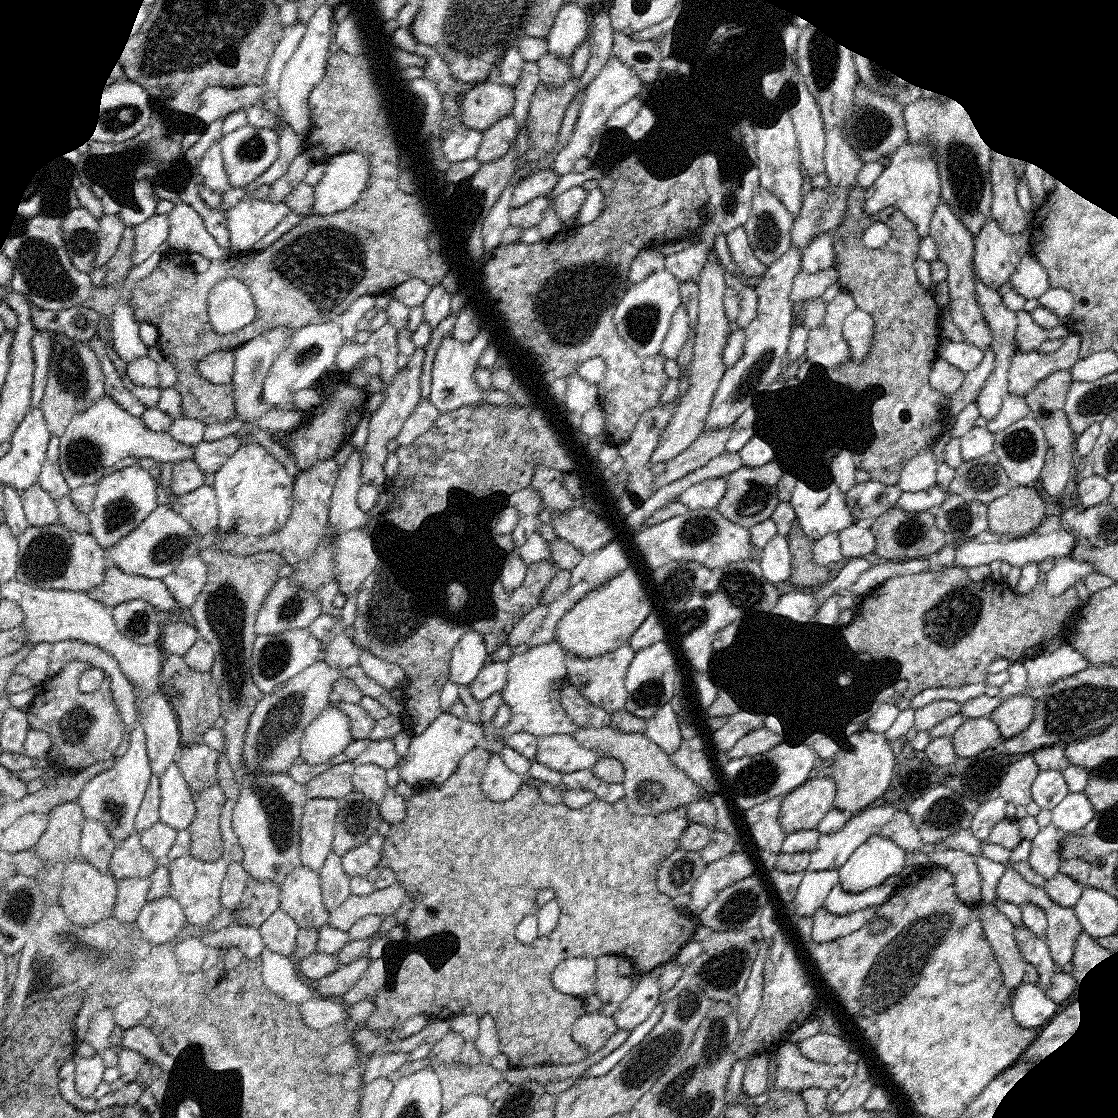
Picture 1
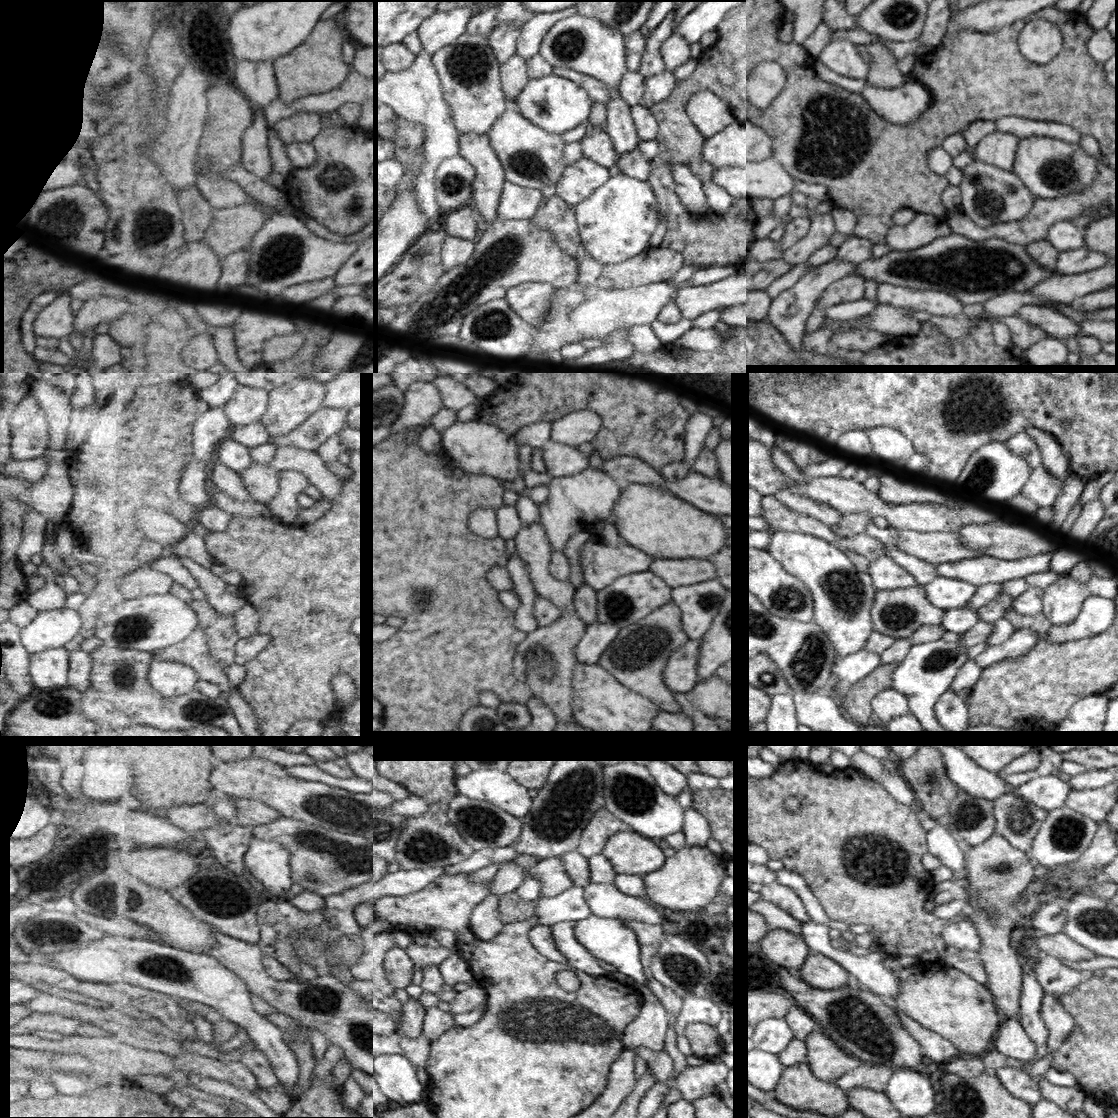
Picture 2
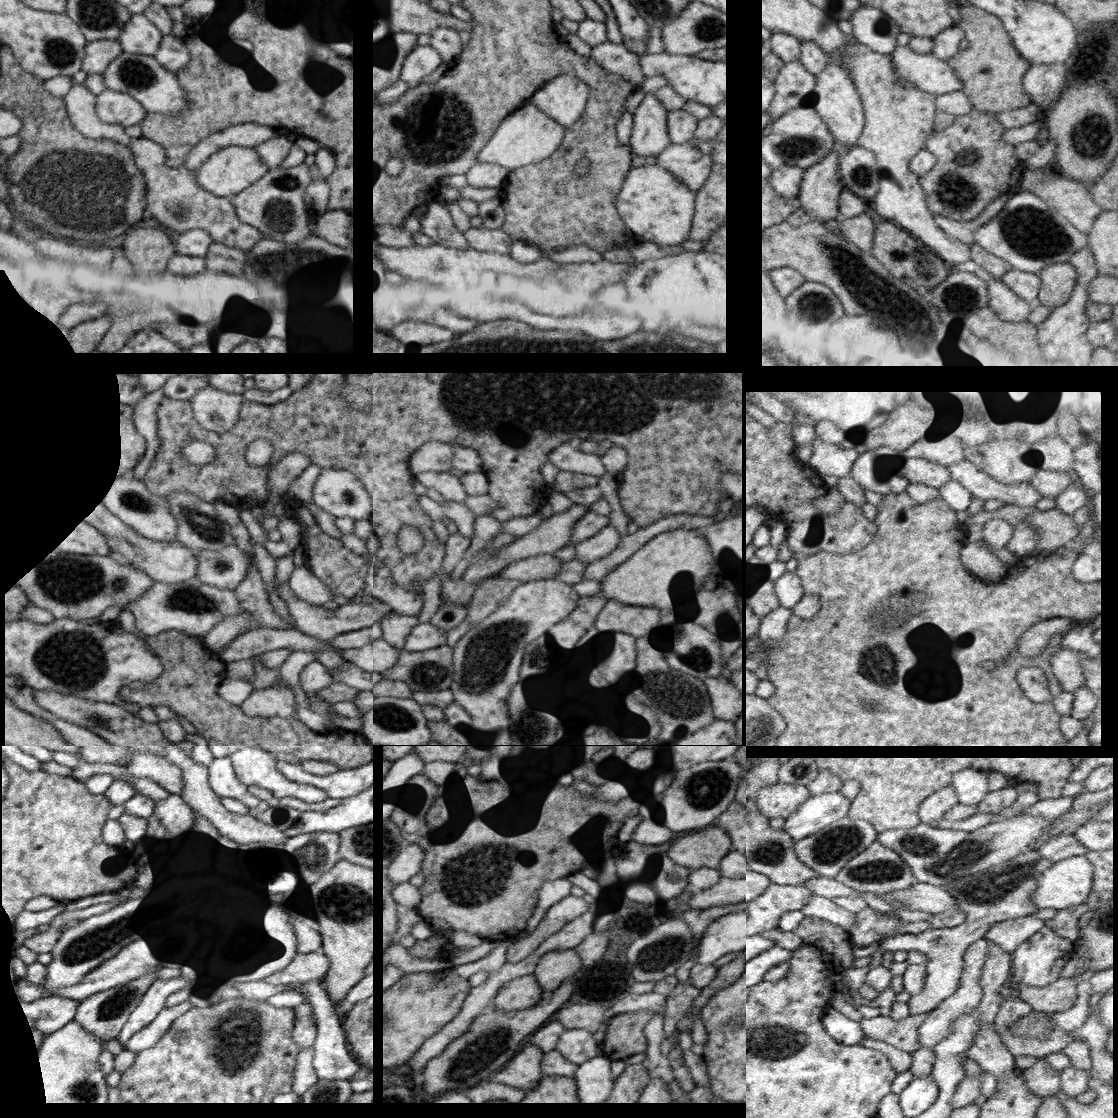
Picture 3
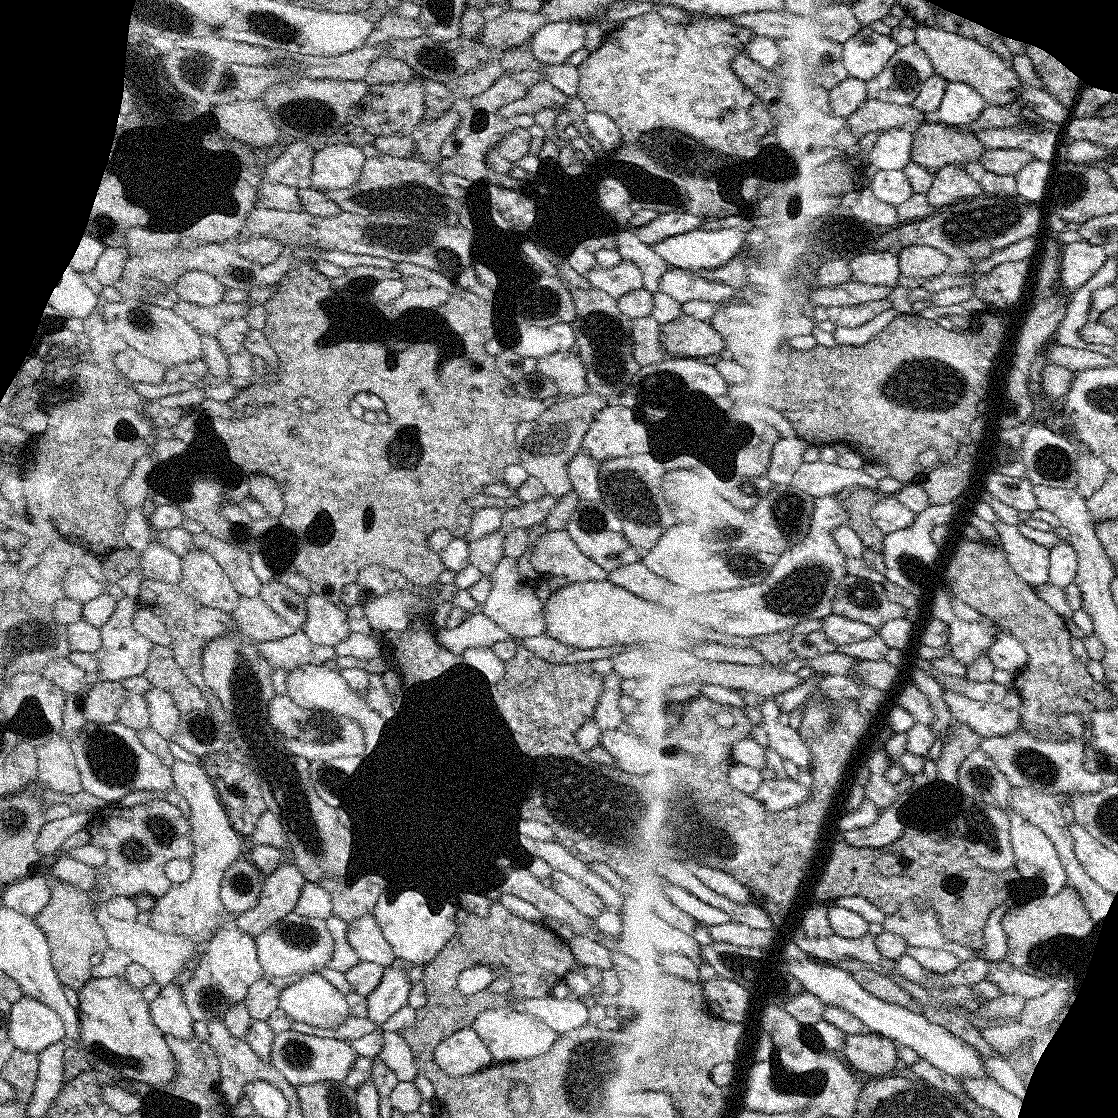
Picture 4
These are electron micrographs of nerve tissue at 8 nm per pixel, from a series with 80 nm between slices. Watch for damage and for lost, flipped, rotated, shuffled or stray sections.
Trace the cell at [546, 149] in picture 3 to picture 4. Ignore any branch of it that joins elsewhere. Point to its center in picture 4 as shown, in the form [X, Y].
[508, 1035]

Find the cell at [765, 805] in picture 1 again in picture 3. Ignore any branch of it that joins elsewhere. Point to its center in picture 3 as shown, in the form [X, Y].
[735, 821]

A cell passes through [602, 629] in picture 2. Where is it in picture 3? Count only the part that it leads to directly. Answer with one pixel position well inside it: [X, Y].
[728, 703]

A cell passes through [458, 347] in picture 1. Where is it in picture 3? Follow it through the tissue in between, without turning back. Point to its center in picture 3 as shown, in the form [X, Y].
[460, 271]

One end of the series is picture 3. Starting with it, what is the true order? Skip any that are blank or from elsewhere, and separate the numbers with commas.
3, 4, 2, 1

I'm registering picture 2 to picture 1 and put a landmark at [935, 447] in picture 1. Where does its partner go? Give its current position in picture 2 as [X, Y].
[1022, 756]

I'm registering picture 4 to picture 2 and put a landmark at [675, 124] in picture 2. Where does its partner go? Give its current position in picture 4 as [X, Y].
[433, 1031]

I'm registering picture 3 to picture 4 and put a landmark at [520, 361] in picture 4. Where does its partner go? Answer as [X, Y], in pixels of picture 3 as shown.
[823, 785]

